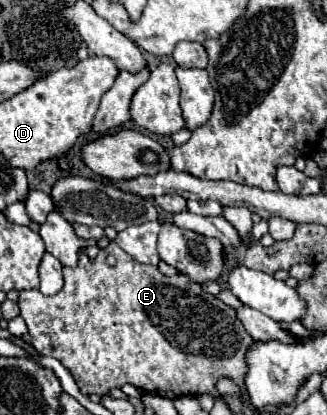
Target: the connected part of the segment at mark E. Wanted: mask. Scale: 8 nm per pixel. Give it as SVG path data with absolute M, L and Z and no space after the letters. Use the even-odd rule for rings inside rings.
M114 241L106 249L100 249L96 259L90 259L82 251L76 267L64 267L64 287L54 297L44 297L40 291L28 289L20 293L18 305L36 351L58 359L72 373L84 395L96 393L102 397L114 387L132 383L142 391L168 399L180 395L196 397L202 393L218 397L214 385L220 375L234 379L244 389L244 353L252 345L252 337L236 319L236 311L182 273L168 277L158 267L138 263ZM110 255L114 257L114 265L108 263Z

